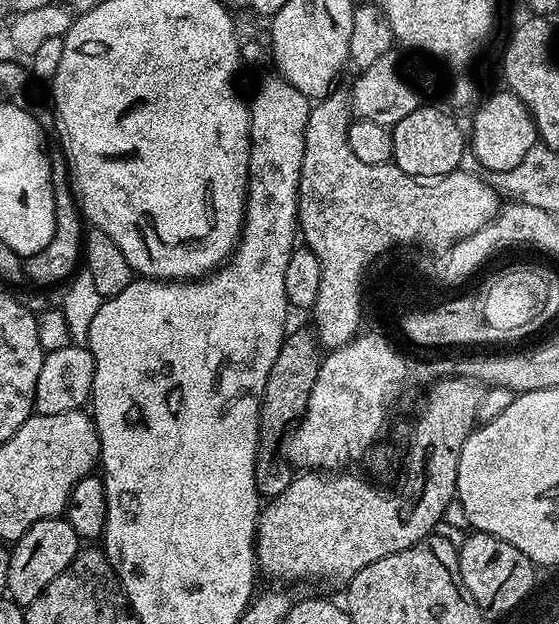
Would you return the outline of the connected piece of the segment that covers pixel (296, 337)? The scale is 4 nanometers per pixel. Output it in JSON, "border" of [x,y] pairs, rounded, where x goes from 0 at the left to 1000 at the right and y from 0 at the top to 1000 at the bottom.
{"border":[[[519,529],[510,538],[508,553],[499,559],[499,572],[492,572],[492,585],[485,585],[485,598],[478,598],[478,617],[470,623],[467,644],[467,705],[460,712],[460,792],[476,801],[506,790],[506,784],[513,784],[528,764],[526,750],[499,724],[513,692],[546,663],[546,651],[564,617],[576,574],[576,558],[558,529]]]}

